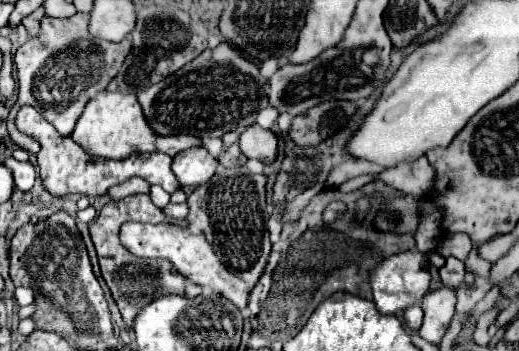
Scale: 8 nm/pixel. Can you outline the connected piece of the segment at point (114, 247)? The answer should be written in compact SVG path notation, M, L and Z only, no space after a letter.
M134 194L134 196L126 196L124 200L118 200L118 202L108 202L100 210L100 214L90 222L90 236L92 236L92 242L98 252L102 278L104 278L106 286L110 288L112 298L116 300L122 320L128 328L132 328L134 318L140 312L140 308L148 306L152 300L158 300L160 296L168 296L168 294L184 296L184 282L186 282L186 278L180 276L180 272L176 272L176 268L172 268L172 264L168 260L138 258L138 256L132 256L120 244L120 240L118 240L120 226L124 222L130 221L150 224L164 224L166 222L166 224L176 224L176 226L188 226L186 218L174 220L174 218L166 216L164 210L156 208L148 194Z

